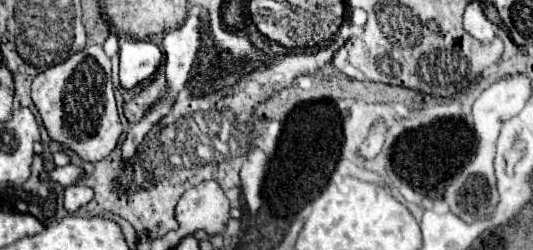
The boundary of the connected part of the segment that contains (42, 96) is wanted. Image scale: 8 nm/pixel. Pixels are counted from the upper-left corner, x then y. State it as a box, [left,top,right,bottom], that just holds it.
[32,46,122,162]

